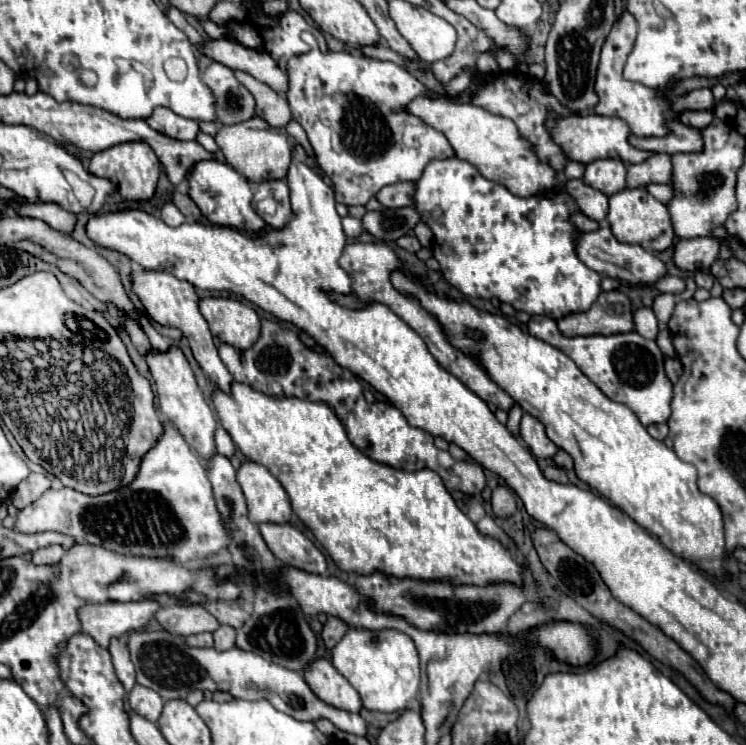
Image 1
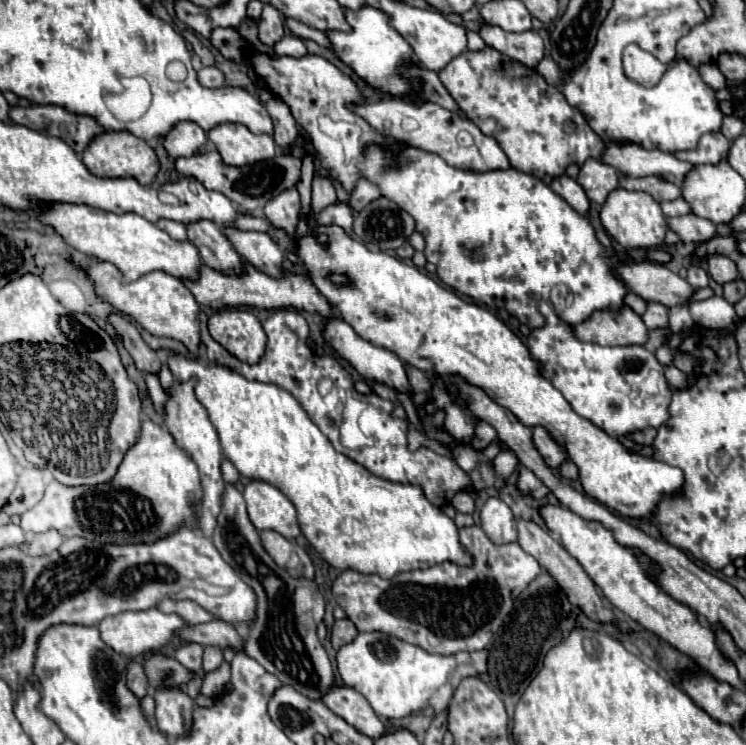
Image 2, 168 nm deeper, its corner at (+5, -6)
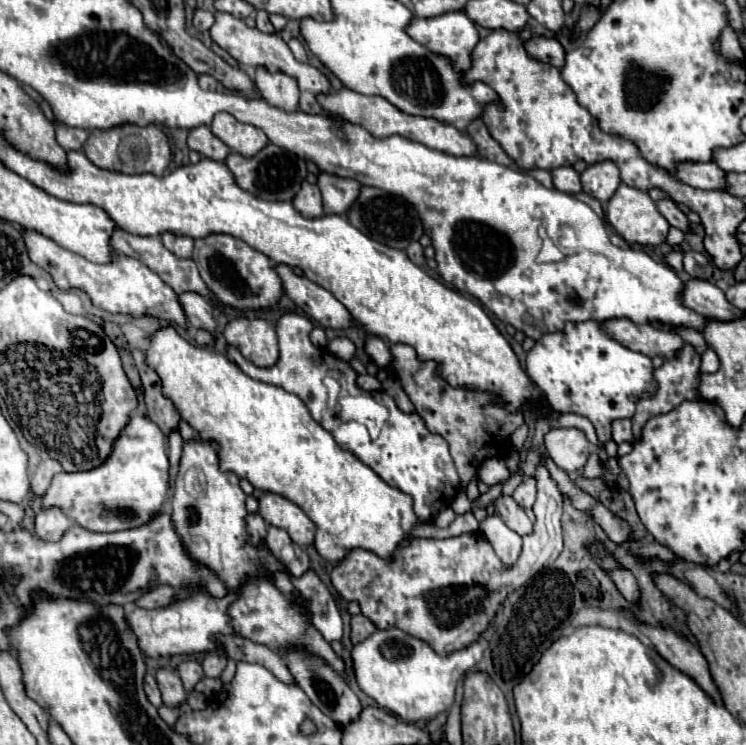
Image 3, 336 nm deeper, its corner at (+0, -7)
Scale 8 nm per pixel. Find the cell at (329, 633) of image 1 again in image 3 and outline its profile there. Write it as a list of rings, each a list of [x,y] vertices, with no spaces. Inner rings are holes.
[[[355,615],[351,619],[351,641],[353,643],[361,643],[365,641],[369,635],[373,635],[377,631],[377,627],[365,617],[365,615]]]

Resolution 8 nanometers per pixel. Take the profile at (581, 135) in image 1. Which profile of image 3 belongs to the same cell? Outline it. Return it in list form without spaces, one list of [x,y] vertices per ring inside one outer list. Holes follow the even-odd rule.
[[[681,163],[675,177],[697,189],[723,191],[727,185],[727,173],[715,163]]]

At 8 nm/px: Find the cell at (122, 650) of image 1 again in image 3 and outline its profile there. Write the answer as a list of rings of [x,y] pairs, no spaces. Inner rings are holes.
[[[145,675],[145,693],[149,697],[149,701],[155,705],[155,707],[161,707],[163,701],[161,701],[161,691],[157,687],[157,681],[153,675]]]

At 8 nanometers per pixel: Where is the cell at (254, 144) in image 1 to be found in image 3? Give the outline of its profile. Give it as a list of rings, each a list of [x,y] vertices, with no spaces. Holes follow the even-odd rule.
[[[217,113],[211,121],[211,131],[233,151],[239,151],[247,157],[257,155],[269,141],[261,129],[249,123],[235,121],[235,117],[229,113]]]

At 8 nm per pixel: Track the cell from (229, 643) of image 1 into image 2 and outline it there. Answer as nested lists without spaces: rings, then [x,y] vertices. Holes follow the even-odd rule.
[[[206,646],[204,648],[204,672],[212,672],[222,664],[222,650],[218,646]]]

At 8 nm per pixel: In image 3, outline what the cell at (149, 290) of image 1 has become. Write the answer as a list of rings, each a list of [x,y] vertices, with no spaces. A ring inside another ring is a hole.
[[[27,229],[23,231],[23,241],[27,243],[27,253],[31,255],[31,261],[49,271],[59,289],[81,289],[89,295],[93,305],[109,313],[123,313],[133,317],[149,315],[163,319],[171,325],[175,323],[179,327],[185,327],[185,313],[177,299],[177,293],[169,285],[165,285],[161,277],[147,265],[143,265],[139,259],[115,253],[115,259],[111,259],[111,263],[93,263],[77,253],[59,247],[49,237]]]

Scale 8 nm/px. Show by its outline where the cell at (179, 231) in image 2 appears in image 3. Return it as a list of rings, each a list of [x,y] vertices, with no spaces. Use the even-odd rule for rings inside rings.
[[[163,233],[161,235],[161,241],[163,245],[177,257],[181,259],[191,259],[191,253],[193,253],[193,239],[189,237],[177,237],[173,233]]]

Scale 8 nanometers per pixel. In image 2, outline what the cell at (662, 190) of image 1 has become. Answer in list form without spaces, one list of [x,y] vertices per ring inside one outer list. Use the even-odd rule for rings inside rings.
[[[678,198],[678,200],[670,200],[670,202],[662,202],[662,212],[668,216],[668,218],[674,218],[674,216],[684,216],[684,214],[690,214],[690,206]]]

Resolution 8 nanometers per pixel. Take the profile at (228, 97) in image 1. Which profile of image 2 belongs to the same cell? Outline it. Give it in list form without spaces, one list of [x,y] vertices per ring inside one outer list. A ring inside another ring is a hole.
[[[208,66],[208,68],[202,68],[198,72],[198,82],[206,88],[222,88],[224,86],[224,74],[216,66]]]

